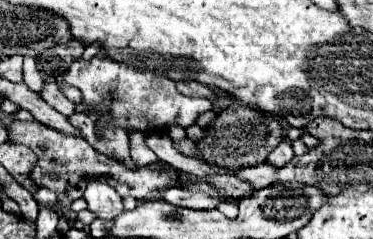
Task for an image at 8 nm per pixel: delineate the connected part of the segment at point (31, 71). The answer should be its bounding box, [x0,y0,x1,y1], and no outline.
[23,56,43,94]

